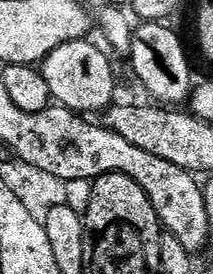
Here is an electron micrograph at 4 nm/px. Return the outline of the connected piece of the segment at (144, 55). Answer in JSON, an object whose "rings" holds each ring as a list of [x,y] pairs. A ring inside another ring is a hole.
{"rings":[[[147,21],[138,24],[133,30],[133,42],[128,60],[133,63],[133,73],[141,80],[141,85],[150,93],[152,100],[157,103],[164,103],[169,107],[177,107],[190,100],[190,93],[195,88],[193,73],[189,70],[189,57],[185,54],[185,45],[181,37],[173,29],[168,29],[168,24],[160,21]]]}

